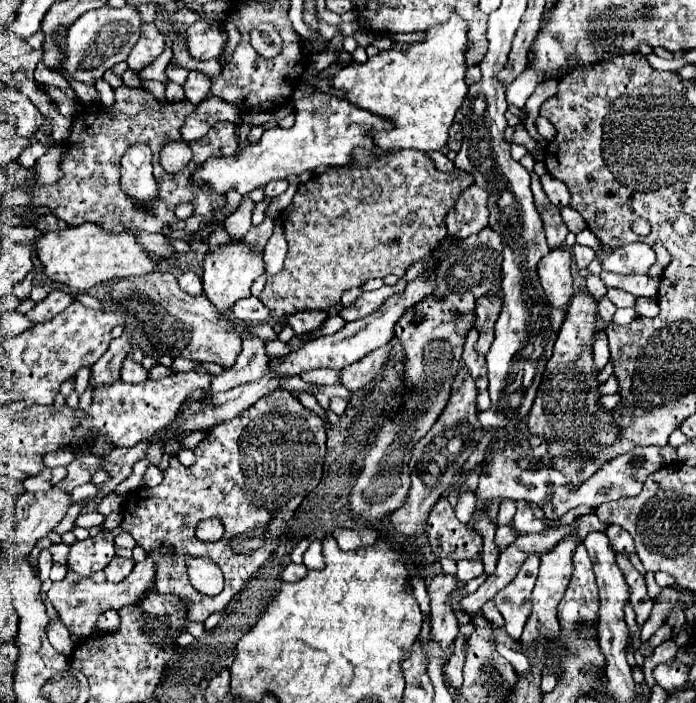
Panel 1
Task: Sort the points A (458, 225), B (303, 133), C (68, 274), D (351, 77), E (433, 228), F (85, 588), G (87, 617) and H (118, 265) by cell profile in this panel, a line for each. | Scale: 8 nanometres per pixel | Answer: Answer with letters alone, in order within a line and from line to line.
A
B
C H
D
E
F G

